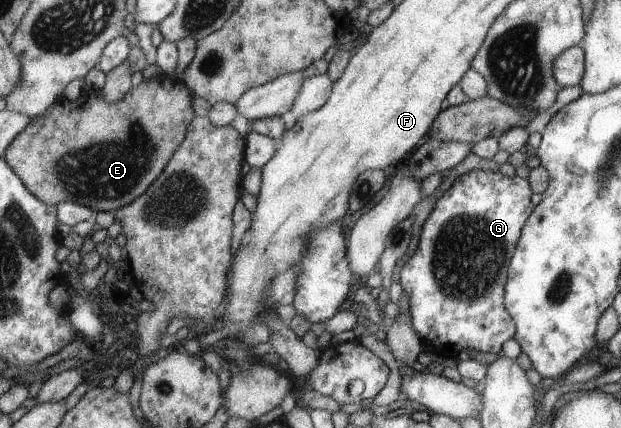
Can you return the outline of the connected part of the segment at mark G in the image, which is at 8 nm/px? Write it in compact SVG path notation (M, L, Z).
M472 170L456 177L452 186L435 201L435 206L421 227L417 249L400 271L400 285L403 287L403 293L409 299L409 316L411 317L413 328L419 333L424 345L432 347L435 356L455 359L462 349L470 349L470 347L478 351L484 351L484 353L500 354L502 353L502 345L515 337L515 321L504 305L505 285L508 281L507 267L516 251L517 241L520 239L522 228L531 216L532 209L534 209L534 205L530 201L532 190L531 184L526 178L522 179L517 175L508 177L507 174L503 174L500 171Z

